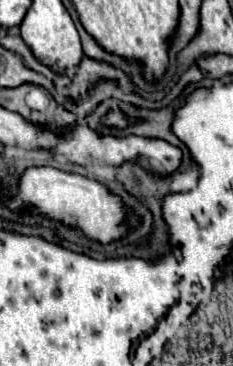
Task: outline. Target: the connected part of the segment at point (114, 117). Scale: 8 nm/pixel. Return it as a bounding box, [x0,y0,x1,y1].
[105,112,129,128]

